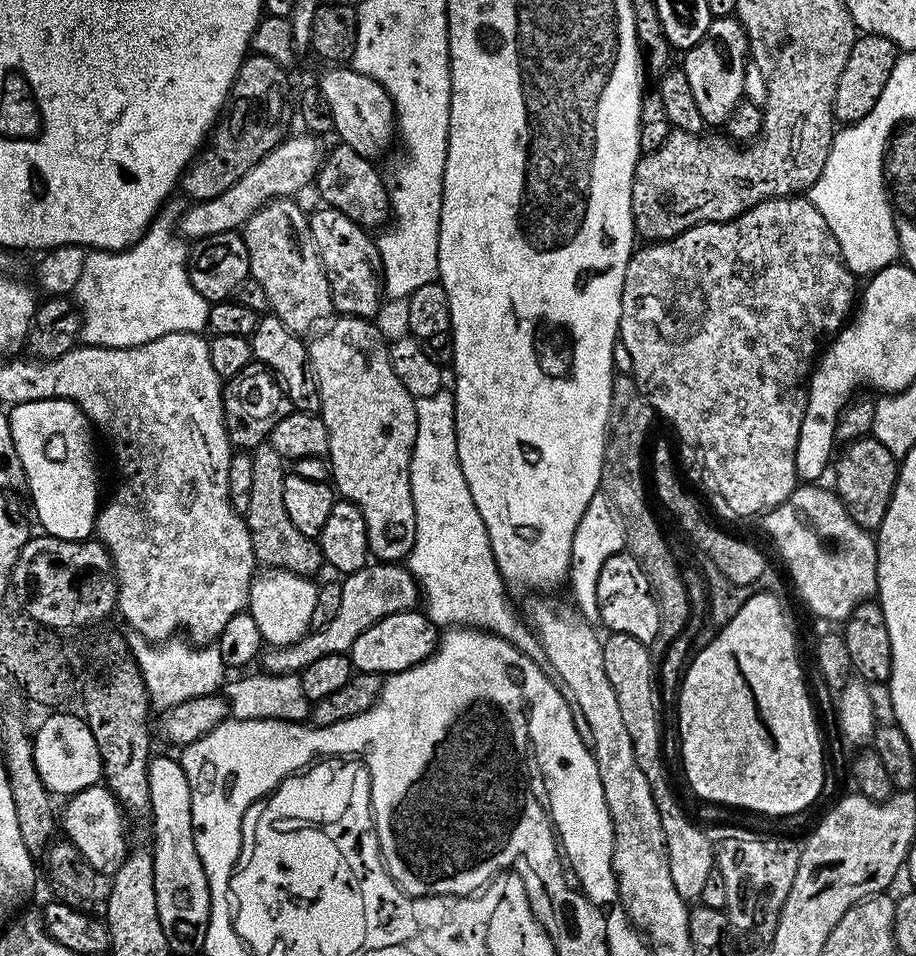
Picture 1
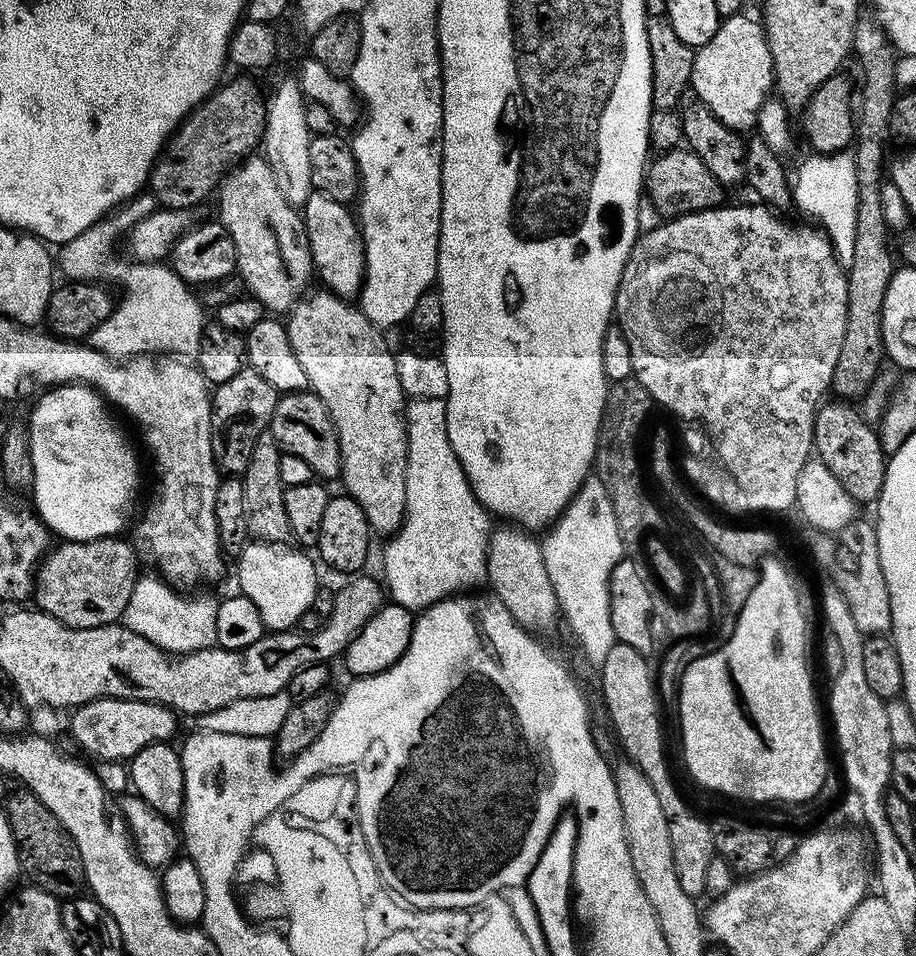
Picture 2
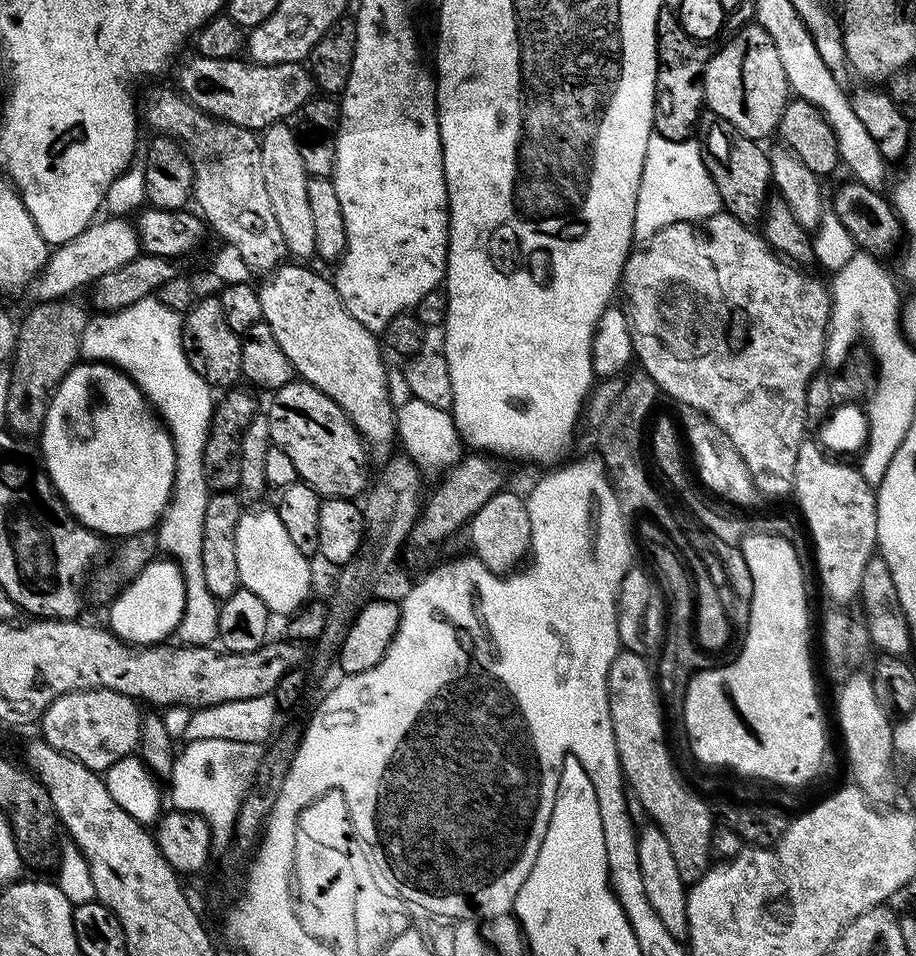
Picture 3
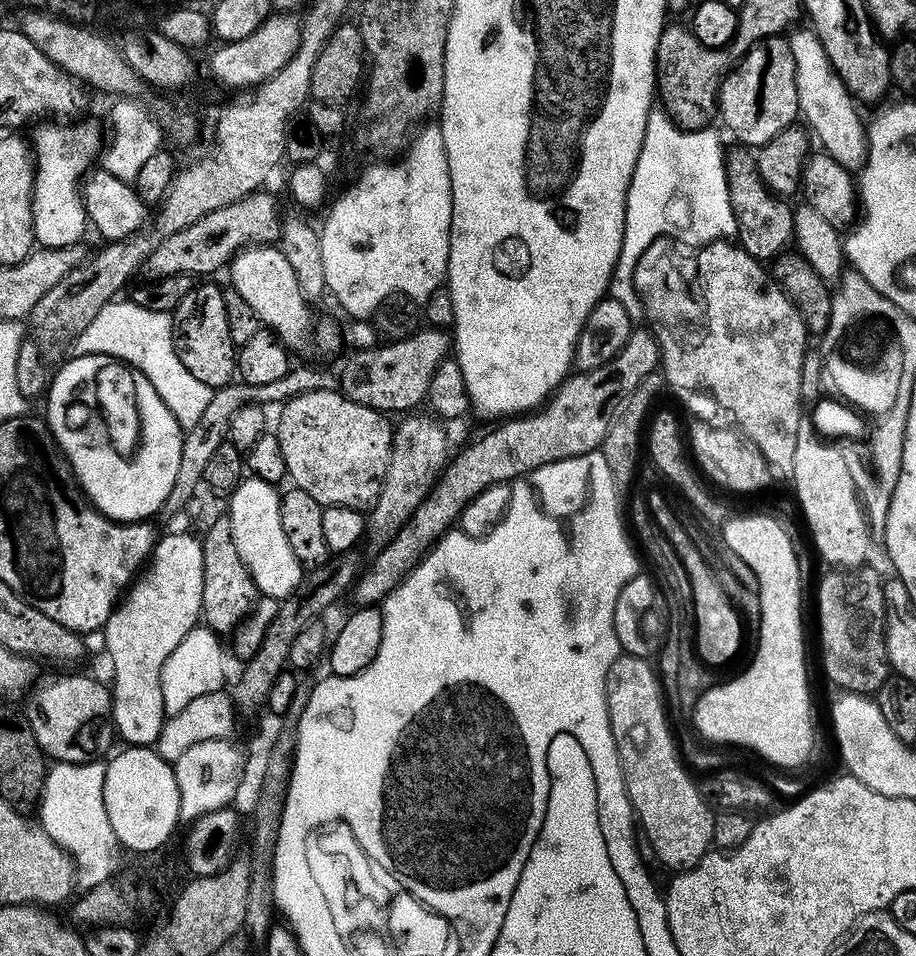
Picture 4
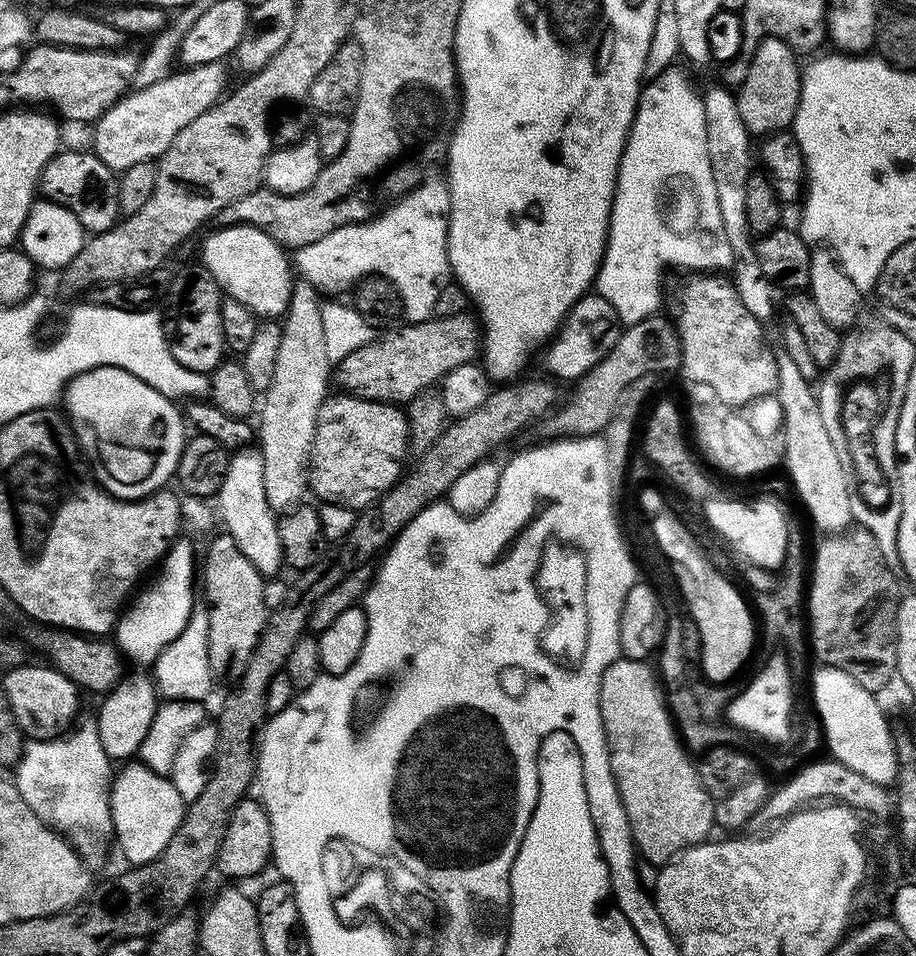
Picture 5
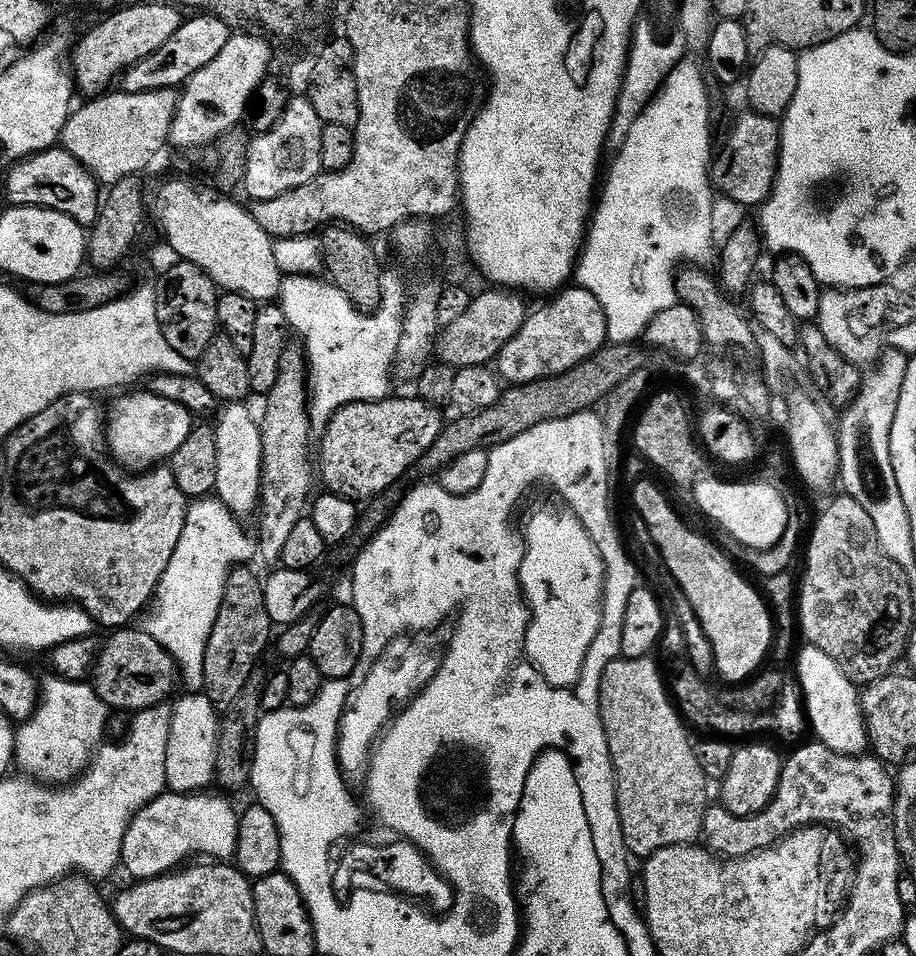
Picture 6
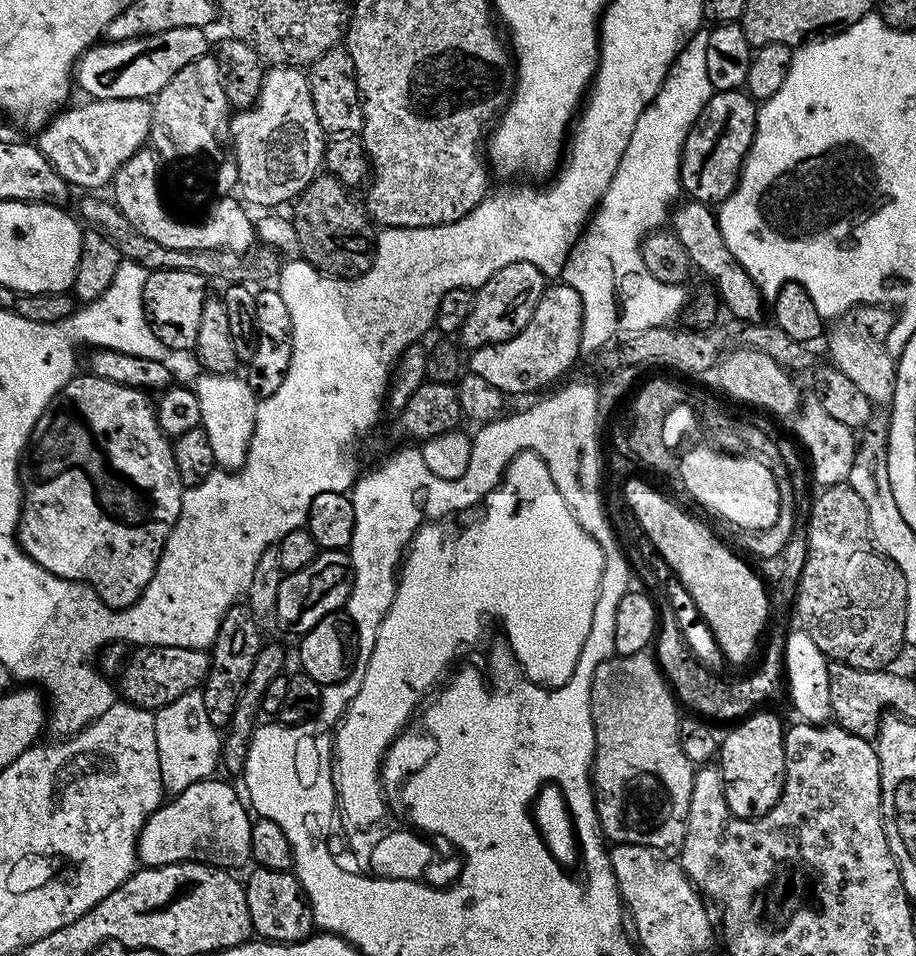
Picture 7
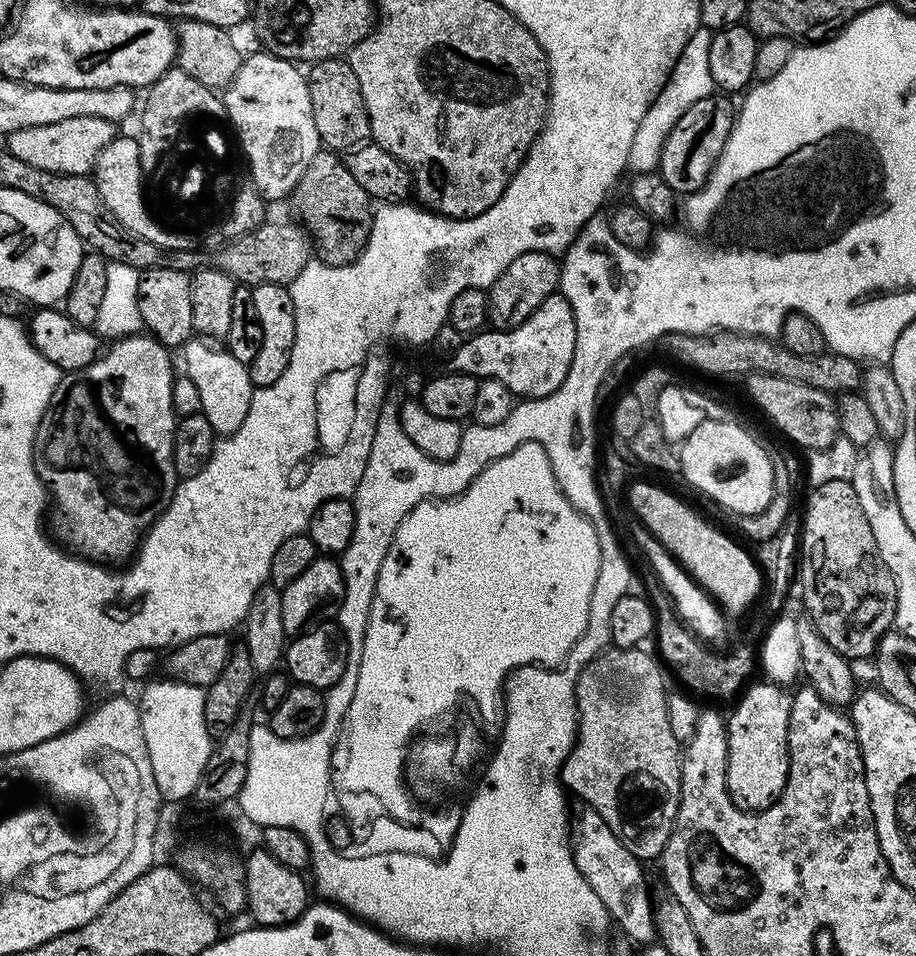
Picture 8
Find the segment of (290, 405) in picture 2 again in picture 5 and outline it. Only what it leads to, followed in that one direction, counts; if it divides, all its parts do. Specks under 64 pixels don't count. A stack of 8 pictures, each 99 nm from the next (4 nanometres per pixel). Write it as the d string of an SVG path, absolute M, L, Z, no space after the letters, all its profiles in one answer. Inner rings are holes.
M349 394L338 395L329 395L318 410L312 455L308 460L307 487L312 496L317 496L317 501L363 510L390 491L405 471L404 459L410 453L408 417L405 409L395 403L368 401Z

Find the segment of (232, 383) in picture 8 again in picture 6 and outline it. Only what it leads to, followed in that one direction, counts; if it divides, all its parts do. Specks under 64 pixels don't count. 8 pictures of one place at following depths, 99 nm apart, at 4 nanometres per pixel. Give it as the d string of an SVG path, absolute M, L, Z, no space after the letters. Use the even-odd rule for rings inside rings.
M244 402L225 403L214 420L218 446L218 474L214 496L234 514L255 513L260 499L260 472L263 466L262 438L259 423L255 419L252 421L252 412L246 405L247 403Z

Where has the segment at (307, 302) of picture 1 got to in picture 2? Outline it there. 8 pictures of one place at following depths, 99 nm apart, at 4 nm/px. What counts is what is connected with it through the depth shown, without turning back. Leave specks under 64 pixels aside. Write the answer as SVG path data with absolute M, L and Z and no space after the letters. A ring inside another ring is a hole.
M253 154L235 165L225 175L218 189L219 196L220 216L218 220L234 242L236 272L243 278L245 289L255 296L258 302L262 302L269 313L284 314L295 308L301 297L309 291L308 283L314 280L308 235L304 232L301 213L288 204L276 188L274 174L271 173L271 168L263 155Z

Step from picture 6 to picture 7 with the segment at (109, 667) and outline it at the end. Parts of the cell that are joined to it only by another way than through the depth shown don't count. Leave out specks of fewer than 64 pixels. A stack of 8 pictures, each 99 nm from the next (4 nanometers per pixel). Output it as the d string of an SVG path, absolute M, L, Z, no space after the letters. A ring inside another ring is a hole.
M140 646L127 657L118 673L118 692L127 703L159 710L170 702L182 698L182 694L197 691L208 678L211 655L203 648L183 648L182 646Z

